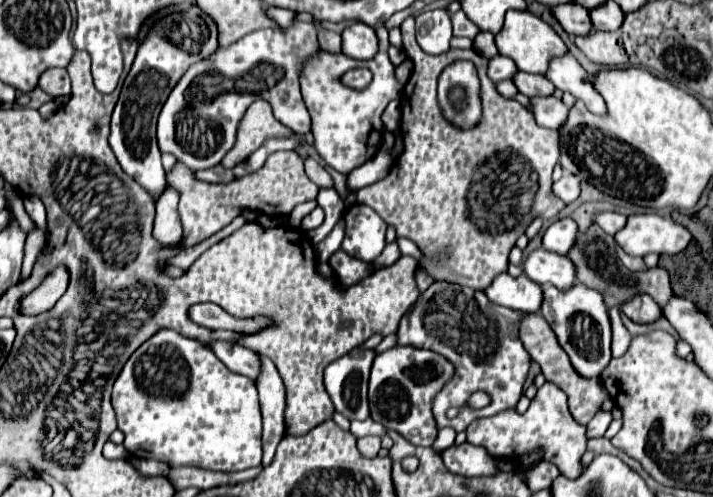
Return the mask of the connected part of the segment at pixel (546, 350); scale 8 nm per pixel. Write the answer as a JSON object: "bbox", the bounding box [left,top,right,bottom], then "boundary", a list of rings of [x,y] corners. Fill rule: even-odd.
{"bbox":[519,313,609,427],"boundary":[[[523,313],[521,315],[519,339],[525,345],[525,349],[531,355],[531,359],[541,365],[541,371],[543,371],[545,379],[553,381],[555,385],[559,385],[565,391],[565,395],[569,397],[569,411],[571,411],[573,419],[577,423],[581,423],[581,425],[587,427],[587,423],[591,421],[591,417],[595,417],[595,413],[601,409],[601,405],[609,399],[609,393],[605,391],[603,381],[599,377],[587,379],[587,377],[583,377],[583,375],[579,375],[575,371],[575,367],[571,365],[567,353],[563,351],[563,347],[559,347],[555,331],[551,329],[549,321],[541,313]]]}

